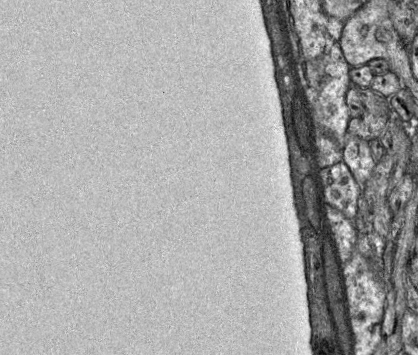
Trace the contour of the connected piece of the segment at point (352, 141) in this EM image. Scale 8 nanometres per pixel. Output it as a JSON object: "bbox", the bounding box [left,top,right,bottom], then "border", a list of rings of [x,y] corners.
{"bbox":[343,135,376,193],"border":[[[348,135],[343,149],[343,162],[350,169],[356,182],[361,186],[362,193],[362,188],[370,178],[376,164],[369,141],[354,135]]]}

